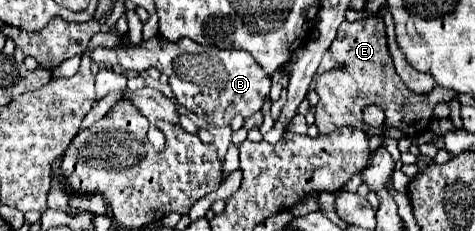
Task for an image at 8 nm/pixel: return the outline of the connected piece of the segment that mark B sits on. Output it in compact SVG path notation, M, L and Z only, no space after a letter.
M155 36L151 40L141 40L139 46L125 44L121 40L117 48L95 48L91 52L91 62L99 66L119 64L125 70L137 70L137 72L145 70L145 66L155 66L161 74L169 78L169 86L177 102L187 110L195 112L197 116L205 114L205 120L213 124L215 118L211 114L229 114L229 123L237 114L241 114L243 118L253 116L257 110L261 110L263 98L269 96L269 88L271 88L271 78L263 74L263 70L259 70L255 58L251 58L251 54L247 54L245 50L235 50L235 48L221 50L215 46L211 48L199 46L189 38L167 42L165 38Z

